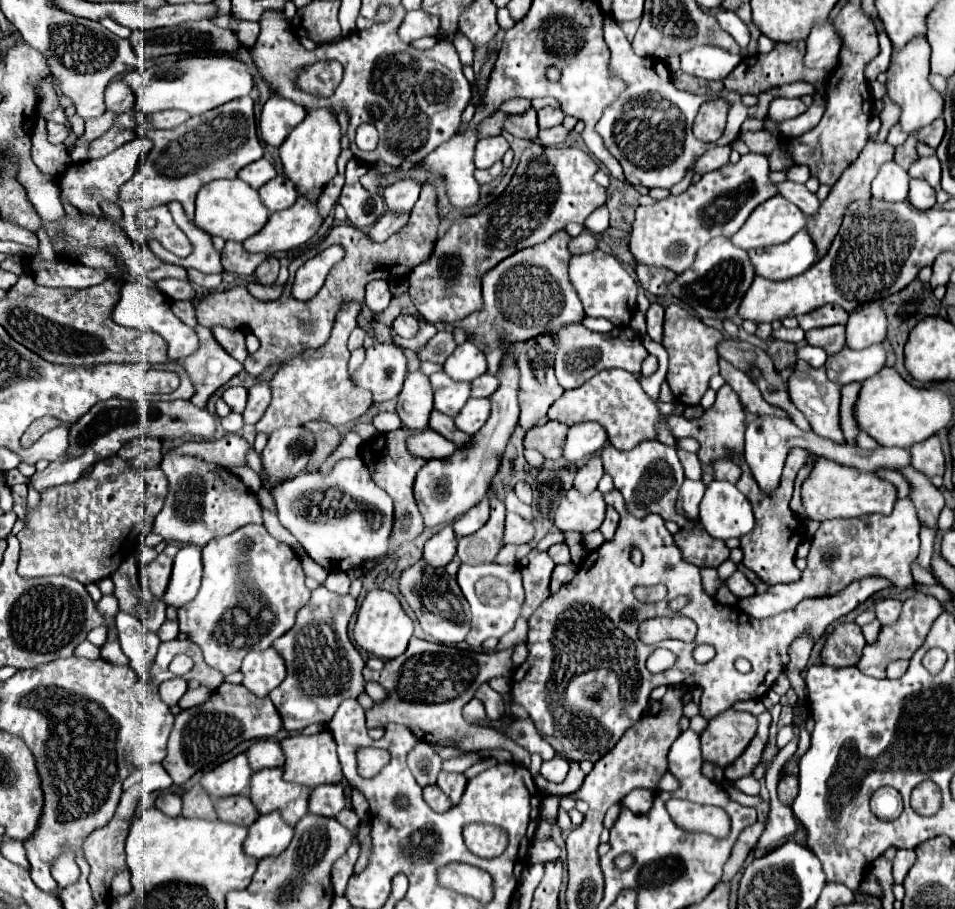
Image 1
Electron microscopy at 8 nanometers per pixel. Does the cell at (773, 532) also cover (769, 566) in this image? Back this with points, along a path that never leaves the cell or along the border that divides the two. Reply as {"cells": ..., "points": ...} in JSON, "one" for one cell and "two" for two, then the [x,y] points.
{"cells":"one","points":[[774,550]]}

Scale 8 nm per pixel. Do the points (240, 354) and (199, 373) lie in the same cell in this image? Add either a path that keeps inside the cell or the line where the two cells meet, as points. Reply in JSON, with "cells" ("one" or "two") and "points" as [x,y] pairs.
{"cells":"two","points":[[212,329],[214,338],[224,347],[224,350],[231,354],[238,362],[243,363]]}

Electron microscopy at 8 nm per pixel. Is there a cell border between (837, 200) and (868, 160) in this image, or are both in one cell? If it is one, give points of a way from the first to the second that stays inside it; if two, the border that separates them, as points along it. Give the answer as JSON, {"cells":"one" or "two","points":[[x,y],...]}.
{"cells":"one","points":[[857,179]]}

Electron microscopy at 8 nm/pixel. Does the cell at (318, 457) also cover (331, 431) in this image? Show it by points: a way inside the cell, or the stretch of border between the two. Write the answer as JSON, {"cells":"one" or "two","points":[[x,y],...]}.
{"cells":"one","points":[[325,444]]}

